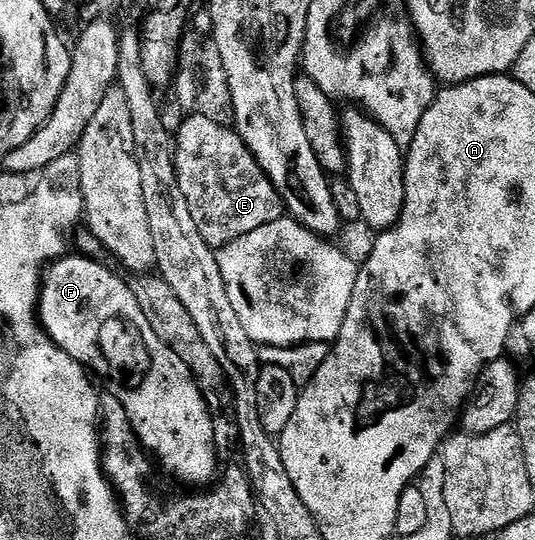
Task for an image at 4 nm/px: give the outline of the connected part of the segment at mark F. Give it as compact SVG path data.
M74 253L55 259L46 268L38 297L40 326L57 347L64 349L64 353L85 365L95 376L98 374L106 379L105 386L118 398L120 405L124 405L136 437L165 474L167 471L180 482L191 483L194 486L191 488L205 488L215 482L220 471L218 447L214 444L214 419L206 404L209 403L207 396L198 388L188 365L184 365L168 344L160 341L154 330L146 326L144 309L140 309L136 297L130 292L129 282L98 262L102 261Z

